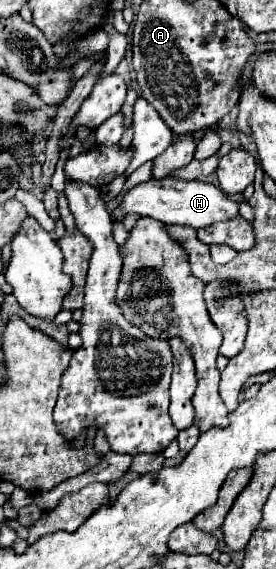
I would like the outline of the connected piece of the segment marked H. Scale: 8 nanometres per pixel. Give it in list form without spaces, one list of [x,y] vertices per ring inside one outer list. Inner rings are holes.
[[[152,179],[146,183],[136,185],[132,191],[126,193],[120,207],[126,213],[138,213],[142,217],[152,217],[160,223],[172,223],[172,225],[188,225],[194,229],[208,227],[220,221],[234,219],[238,215],[238,203],[230,201],[218,187],[212,183],[202,181],[182,181],[182,179]]]

